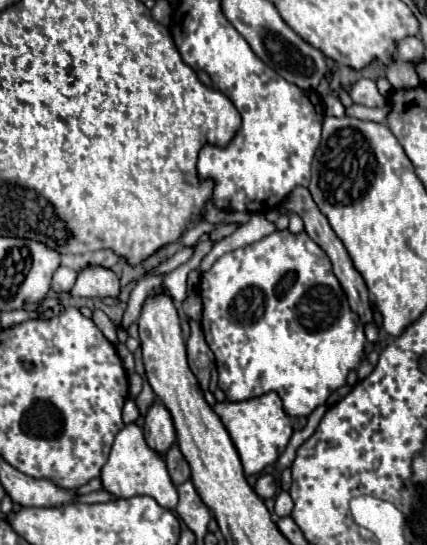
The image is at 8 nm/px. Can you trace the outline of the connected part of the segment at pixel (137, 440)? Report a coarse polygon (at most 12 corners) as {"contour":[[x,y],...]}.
{"contour":[[126,425],[102,467],[114,497],[148,495],[174,509],[164,457],[142,429]]}

